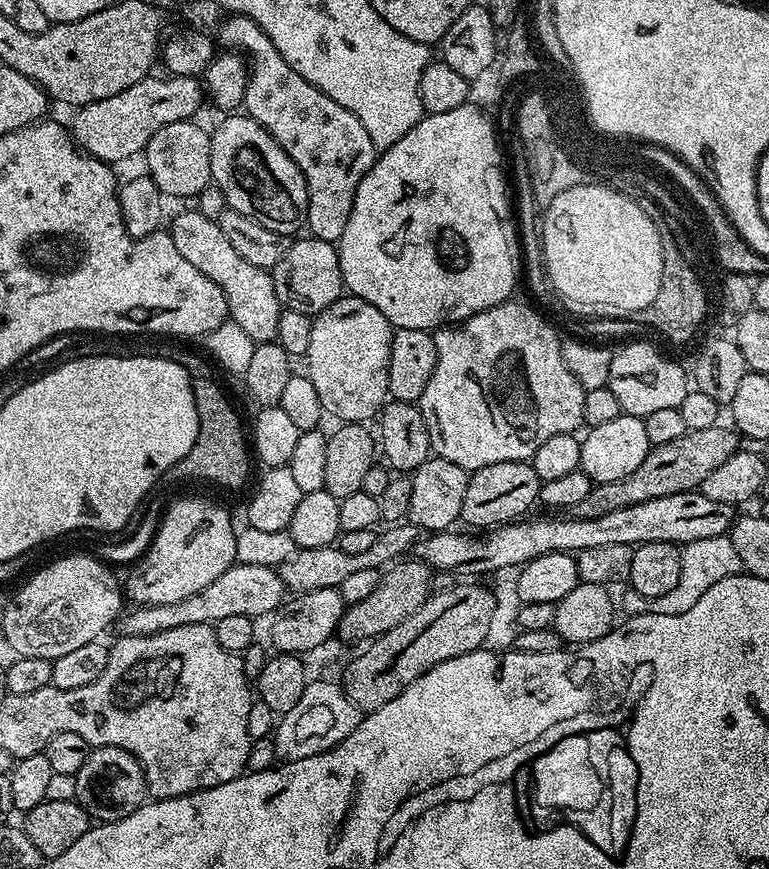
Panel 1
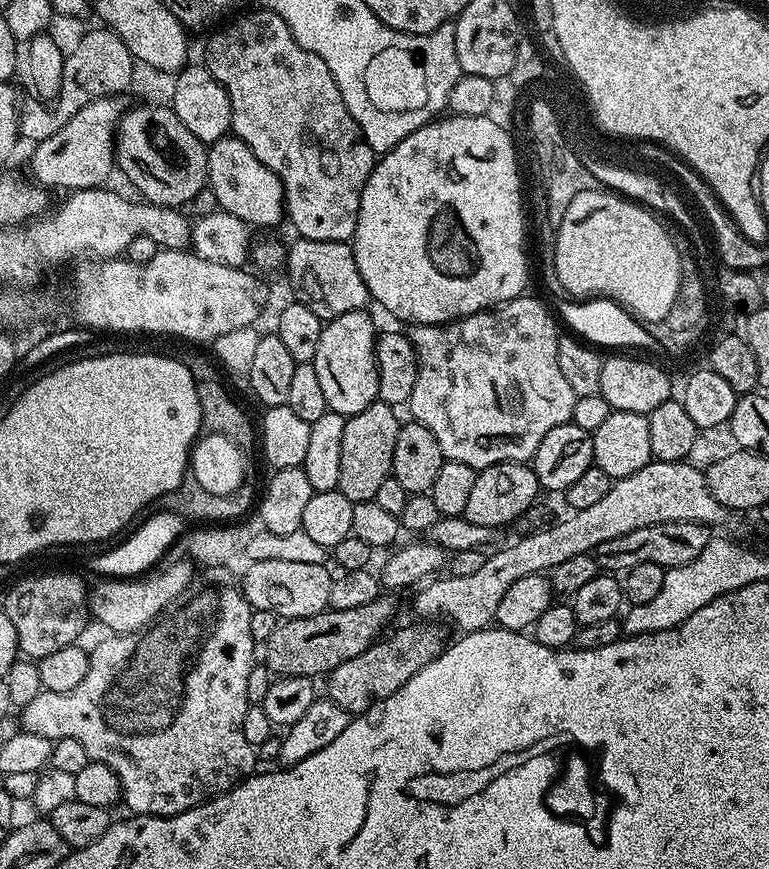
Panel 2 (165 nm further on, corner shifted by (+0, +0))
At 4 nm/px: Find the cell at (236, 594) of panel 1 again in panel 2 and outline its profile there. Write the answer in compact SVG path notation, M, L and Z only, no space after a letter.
M254 560L247 565L249 568L242 576L244 597L249 606L257 612L270 610L277 618L293 620L294 618L312 617L314 614L325 611L329 606L332 593L333 573L330 574L328 566L308 562L274 562L273 560Z

